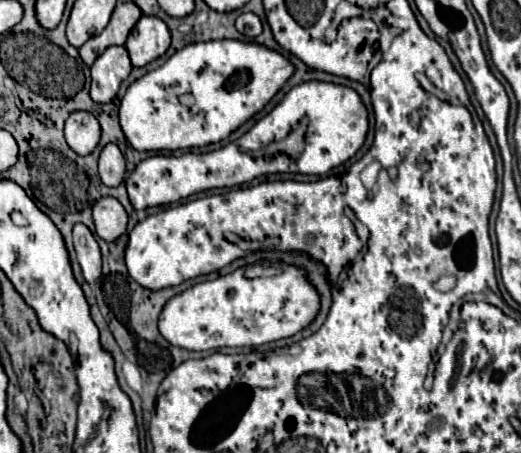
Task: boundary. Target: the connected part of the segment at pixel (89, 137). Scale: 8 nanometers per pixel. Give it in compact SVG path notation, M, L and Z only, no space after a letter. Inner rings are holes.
M72 112L64 126L68 146L80 154L90 154L100 142L100 124L90 112Z

